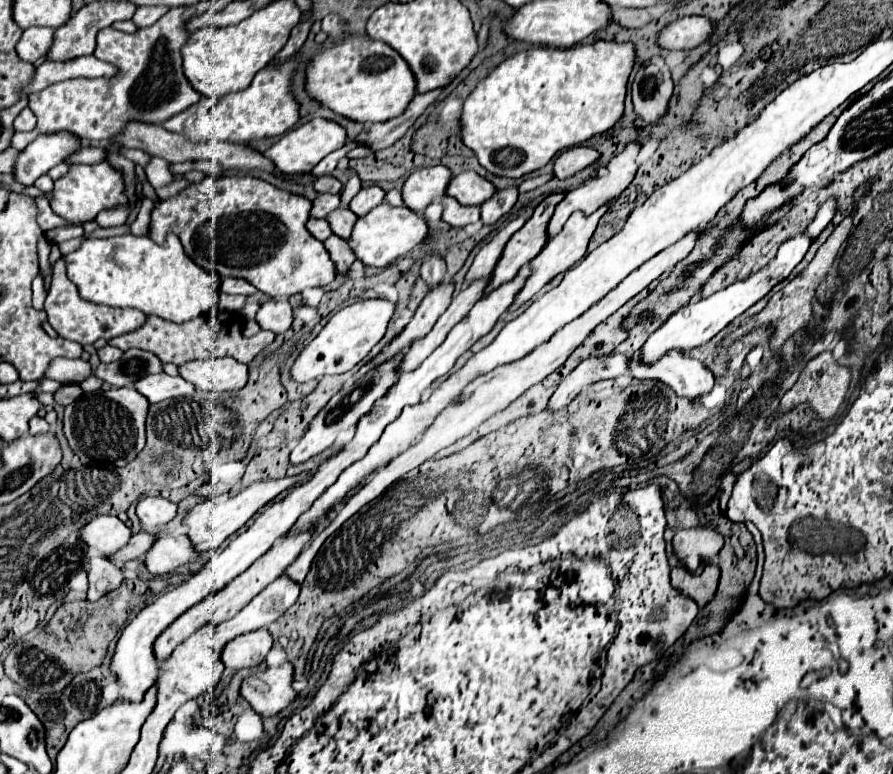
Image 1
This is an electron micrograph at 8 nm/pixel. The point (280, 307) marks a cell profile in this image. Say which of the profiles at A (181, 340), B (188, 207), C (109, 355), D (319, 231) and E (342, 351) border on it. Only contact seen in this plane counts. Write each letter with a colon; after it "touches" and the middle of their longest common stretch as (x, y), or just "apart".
A: touches (270, 330)
B: touches (280, 297)
C: apart
D: apart
E: apart

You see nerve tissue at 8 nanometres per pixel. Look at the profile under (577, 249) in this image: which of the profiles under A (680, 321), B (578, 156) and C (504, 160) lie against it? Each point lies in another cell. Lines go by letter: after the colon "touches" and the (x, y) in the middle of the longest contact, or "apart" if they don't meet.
A: apart
B: apart
C: apart

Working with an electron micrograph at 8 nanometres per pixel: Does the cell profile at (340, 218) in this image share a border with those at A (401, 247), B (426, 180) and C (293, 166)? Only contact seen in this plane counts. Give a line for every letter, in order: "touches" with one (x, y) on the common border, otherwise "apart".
A: touches (353, 229)
B: apart
C: apart

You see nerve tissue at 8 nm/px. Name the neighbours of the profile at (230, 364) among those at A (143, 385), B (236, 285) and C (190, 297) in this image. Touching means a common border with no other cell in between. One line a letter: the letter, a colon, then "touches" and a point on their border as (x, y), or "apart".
A: touches (188, 381)
B: apart
C: apart

